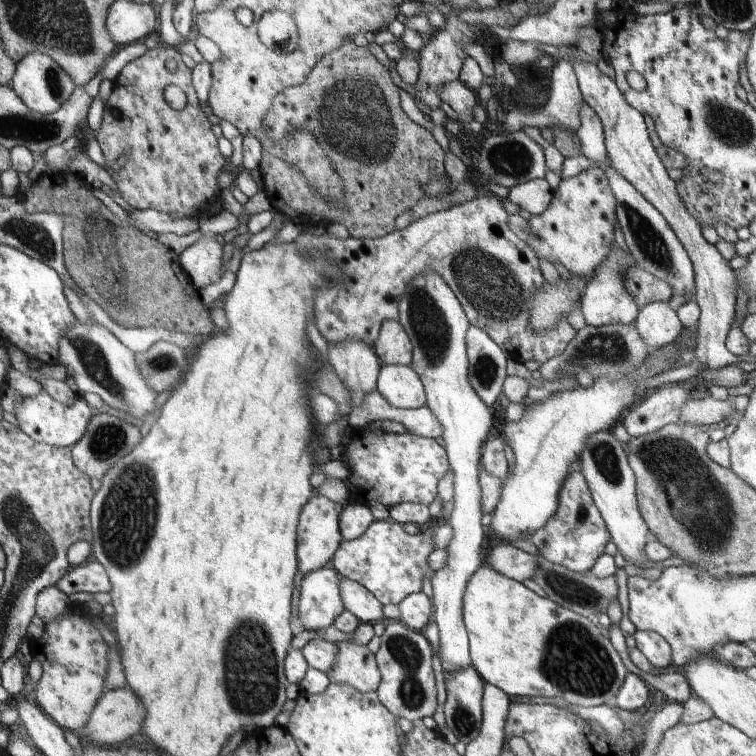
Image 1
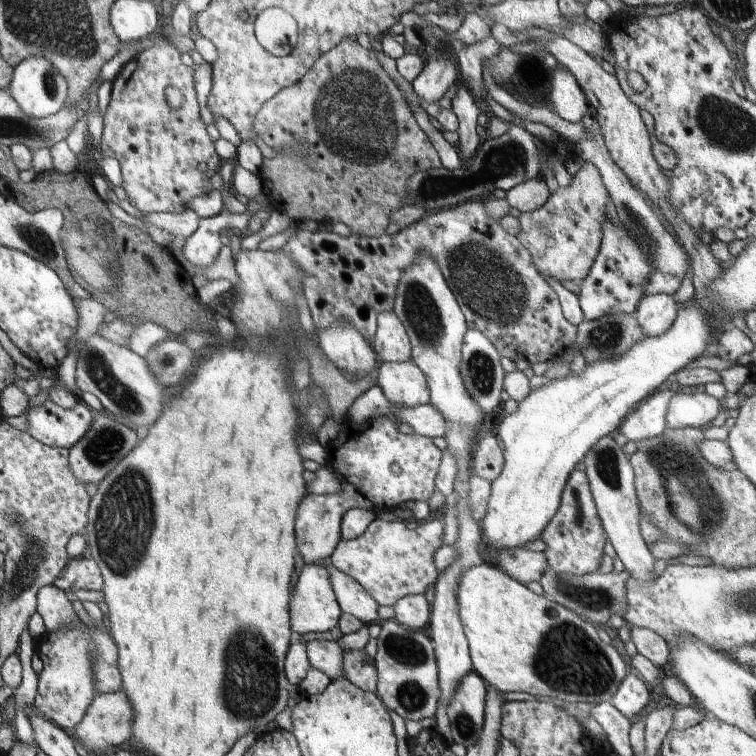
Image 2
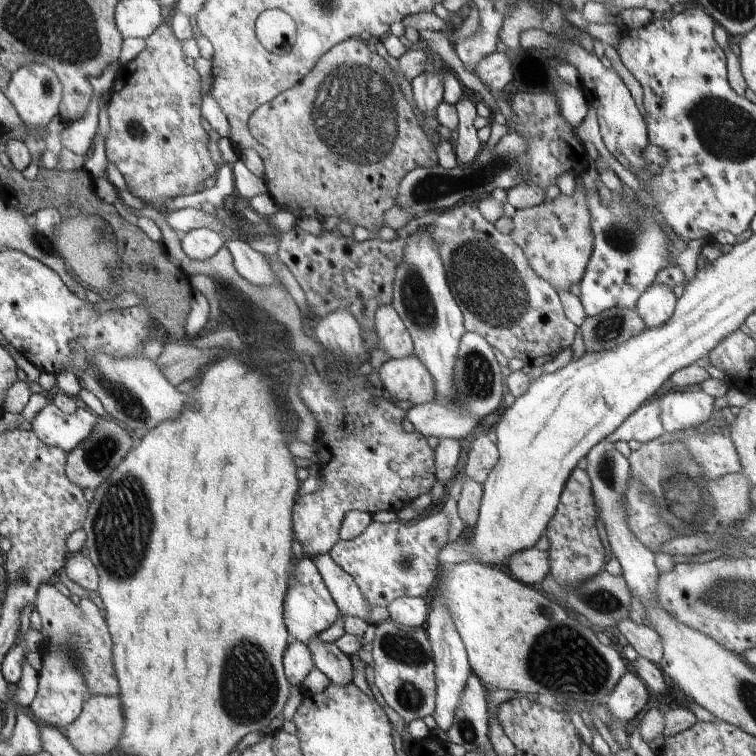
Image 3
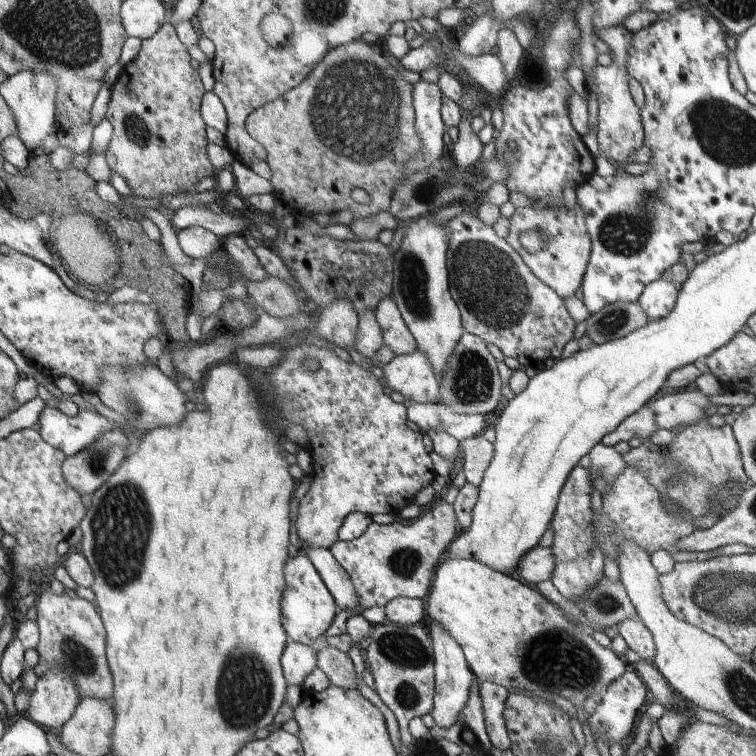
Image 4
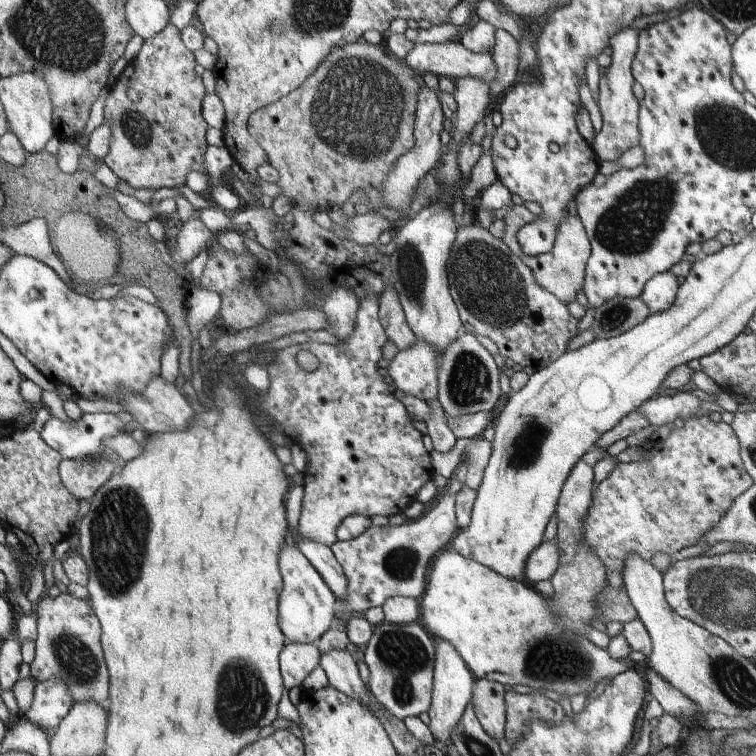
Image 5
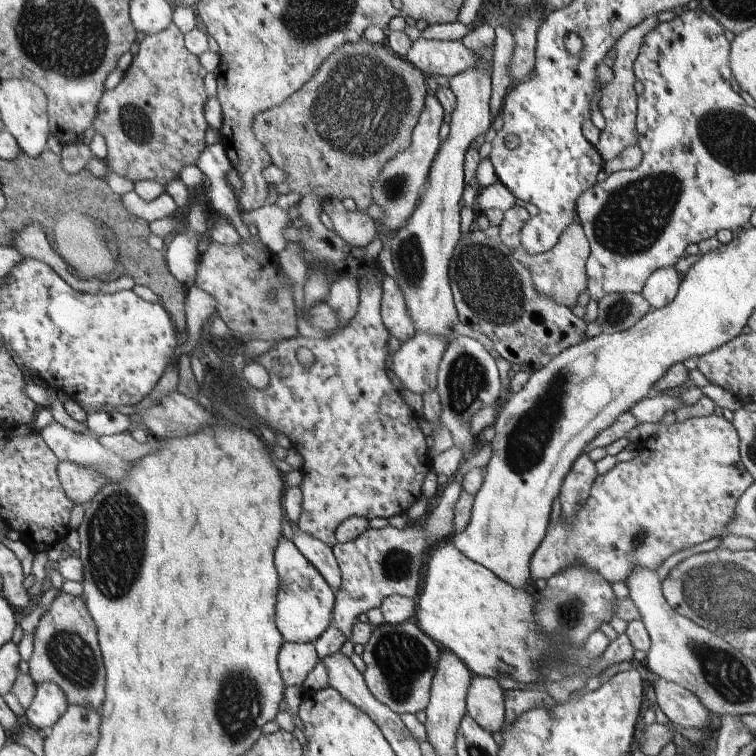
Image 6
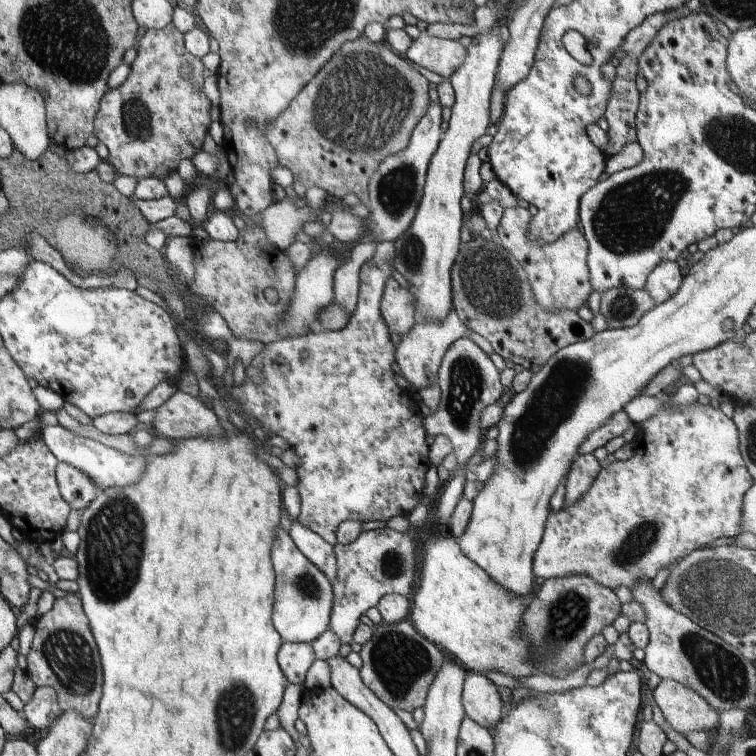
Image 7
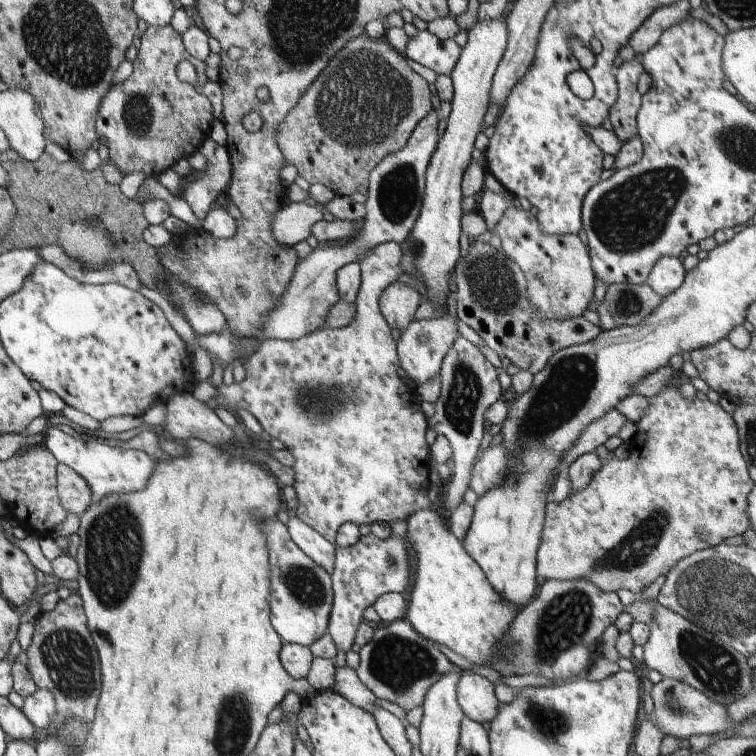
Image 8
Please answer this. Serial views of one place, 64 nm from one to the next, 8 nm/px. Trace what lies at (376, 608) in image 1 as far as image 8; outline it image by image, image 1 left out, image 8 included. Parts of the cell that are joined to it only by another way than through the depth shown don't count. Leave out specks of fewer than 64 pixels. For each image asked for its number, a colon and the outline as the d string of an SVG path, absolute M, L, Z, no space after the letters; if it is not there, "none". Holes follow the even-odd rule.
2: M327 560L321 566L327 572L327 582L331 586L331 592L333 592L333 598L335 598L339 610L343 614L351 614L353 618L357 618L359 622L363 622L363 626L379 624L377 622L377 604L359 584L355 580L351 580L347 574L333 568Z
3: M321 552L321 554L311 554L309 556L311 562L315 564L335 608L345 614L345 616L359 616L363 620L367 620L367 612L369 612L369 604L363 600L361 592L357 590L355 582L349 578L347 572L343 572L331 558L329 552Z
4: M307 546L301 552L311 562L317 576L323 580L325 588L333 596L337 610L345 610L345 608L355 610L355 594L353 594L349 576L347 576L347 572L343 572L343 568L337 564L337 560L333 560L331 552L327 548L319 548L319 546Z
5: M299 540L299 544L295 544L295 548L307 558L307 562L321 576L323 584L331 590L331 594L335 598L343 598L347 594L347 580L343 576L341 566L333 558L331 548L325 548L311 540Z
6: M293 528L293 532L289 532L289 538L299 554L323 576L323 580L335 592L335 588L339 586L339 566L335 562L333 548L323 544L319 538L303 532L301 528Z
7: M297 518L289 522L291 522L289 538L293 540L293 544L309 562L313 562L327 576L329 582L333 582L335 568L337 568L333 548L325 540L321 540L317 534L313 534L309 528L305 528L301 522L297 522Z
8: M297 516L289 518L287 524L287 534L293 540L293 544L305 554L309 556L315 564L319 564L323 570L327 570L329 574L333 572L333 564L335 564L335 544L331 544L329 540L325 540L321 534L317 534L309 524L305 524L303 520L299 520Z

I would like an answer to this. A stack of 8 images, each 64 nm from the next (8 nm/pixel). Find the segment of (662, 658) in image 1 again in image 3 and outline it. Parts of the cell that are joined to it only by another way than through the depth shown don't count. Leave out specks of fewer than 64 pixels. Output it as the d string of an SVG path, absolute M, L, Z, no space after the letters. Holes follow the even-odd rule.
M627 618L617 624L617 630L627 640L627 646L631 646L639 658L649 660L651 664L659 662L659 658L661 658L661 646L657 642L659 638L649 626L637 624Z

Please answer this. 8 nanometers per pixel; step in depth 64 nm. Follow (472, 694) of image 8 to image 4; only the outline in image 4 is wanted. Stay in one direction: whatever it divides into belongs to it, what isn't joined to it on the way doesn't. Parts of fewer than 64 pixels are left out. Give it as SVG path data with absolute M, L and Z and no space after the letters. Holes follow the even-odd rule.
M477 682L477 698L481 704L481 718L483 726L487 732L487 738L499 752L509 748L509 736L505 730L505 720L503 720L503 708L505 708L505 698L509 690L491 684L491 682Z

